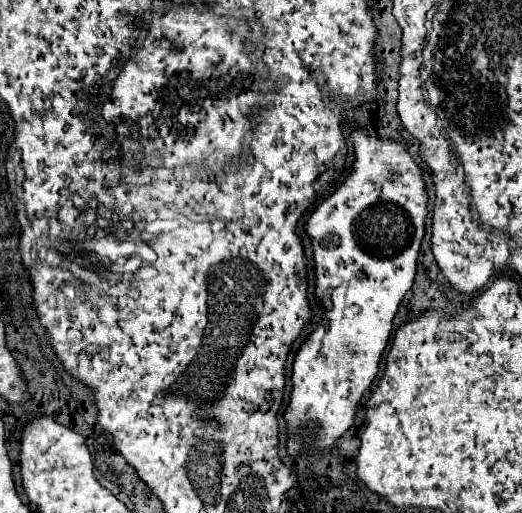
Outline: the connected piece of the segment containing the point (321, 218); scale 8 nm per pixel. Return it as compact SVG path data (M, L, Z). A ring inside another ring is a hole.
M354 131L350 139L356 151L354 171L334 195L330 195L320 207L316 207L316 211L306 221L306 233L312 237L314 247L316 295L320 301L326 301L322 303L326 309L326 319L300 347L294 361L294 389L290 407L286 411L290 455L298 455L302 451L302 443L292 439L296 429L302 425L320 423L320 427L316 429L314 447L332 447L334 441L352 425L356 405L378 373L378 361L390 339L392 319L398 311L398 305L414 283L416 259L424 237L428 195L424 189L420 167L408 155L408 151L396 141L366 137L360 131Z

